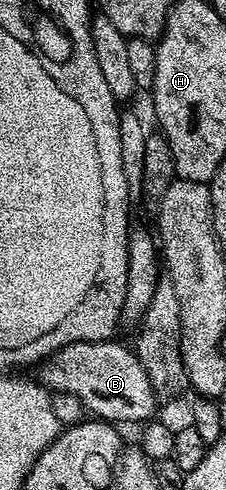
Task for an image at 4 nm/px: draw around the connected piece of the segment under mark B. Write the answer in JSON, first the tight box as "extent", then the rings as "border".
{"extent":[36,339,160,423],"border":[[[118,339],[65,345],[41,362],[36,372],[37,380],[47,390],[76,395],[87,411],[103,421],[145,423],[155,416],[154,408],[160,405],[152,391],[152,383],[148,383],[148,371],[144,371],[133,348],[129,344],[121,345]]]}

